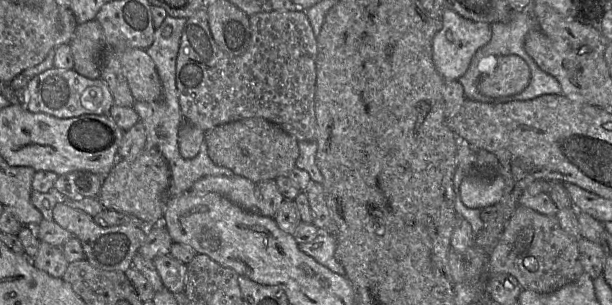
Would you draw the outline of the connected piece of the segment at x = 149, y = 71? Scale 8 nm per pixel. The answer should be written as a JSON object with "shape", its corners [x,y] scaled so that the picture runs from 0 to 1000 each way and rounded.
{"shape":[[[237,161],[196,170],[201,243],[221,331],[253,334],[265,318],[265,275],[248,190]]]}

